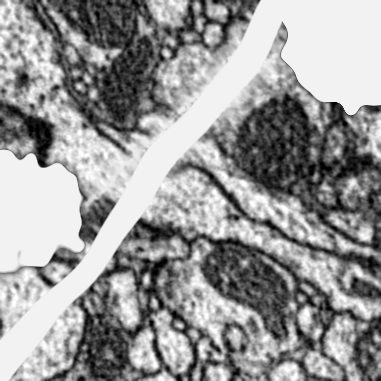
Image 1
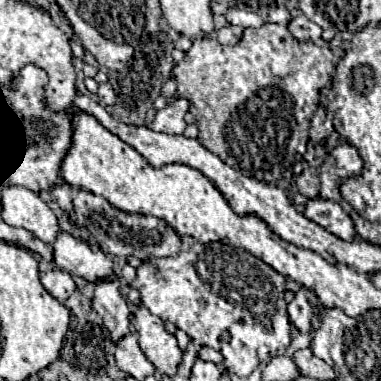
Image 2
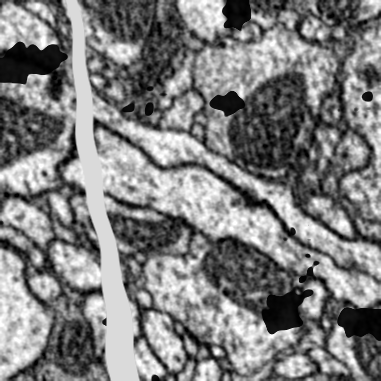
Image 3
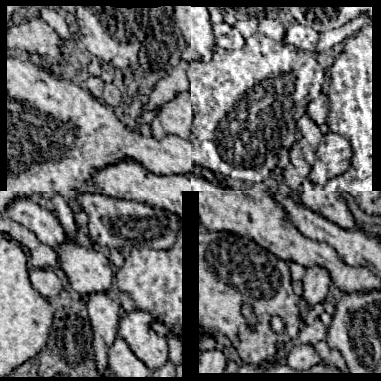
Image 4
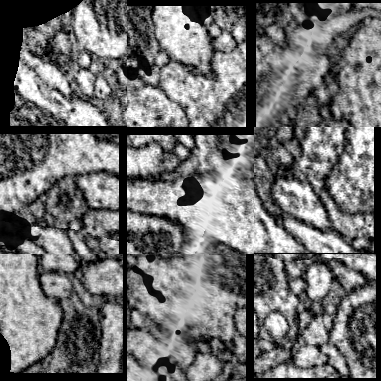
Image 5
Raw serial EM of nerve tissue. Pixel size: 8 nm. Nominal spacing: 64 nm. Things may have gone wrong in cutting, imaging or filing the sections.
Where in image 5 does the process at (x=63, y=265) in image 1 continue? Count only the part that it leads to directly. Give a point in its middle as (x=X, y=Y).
(x=57, y=286)

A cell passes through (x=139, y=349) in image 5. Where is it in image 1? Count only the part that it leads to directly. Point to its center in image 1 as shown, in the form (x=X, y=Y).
(x=175, y=349)

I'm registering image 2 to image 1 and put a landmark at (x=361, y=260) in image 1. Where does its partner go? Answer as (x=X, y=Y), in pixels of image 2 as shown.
(x=346, y=257)

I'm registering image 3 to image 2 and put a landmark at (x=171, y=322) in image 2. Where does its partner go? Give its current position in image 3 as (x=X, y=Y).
(x=179, y=321)

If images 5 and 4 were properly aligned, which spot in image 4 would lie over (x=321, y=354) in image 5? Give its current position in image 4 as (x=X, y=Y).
(x=322, y=353)

